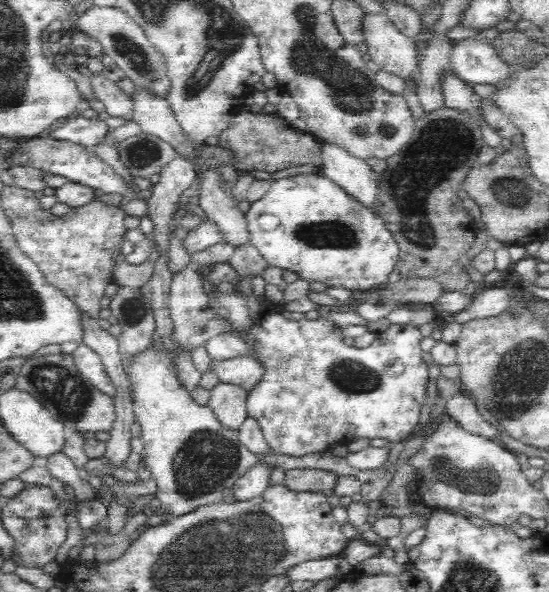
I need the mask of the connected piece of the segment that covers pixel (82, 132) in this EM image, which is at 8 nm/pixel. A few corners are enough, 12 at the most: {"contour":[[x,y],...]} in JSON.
{"contour":[[79,115],[51,132],[91,149],[108,131],[105,121]]}

